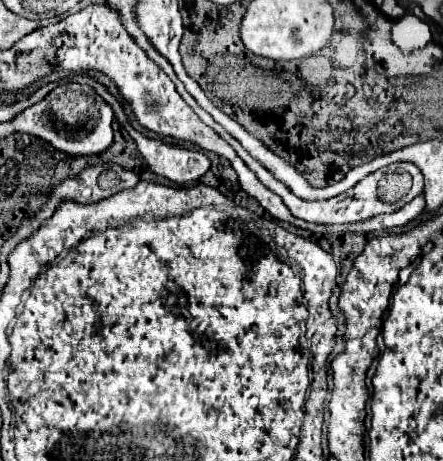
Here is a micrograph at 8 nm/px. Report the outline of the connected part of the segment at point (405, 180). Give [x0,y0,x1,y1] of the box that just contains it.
[225,132,423,224]

